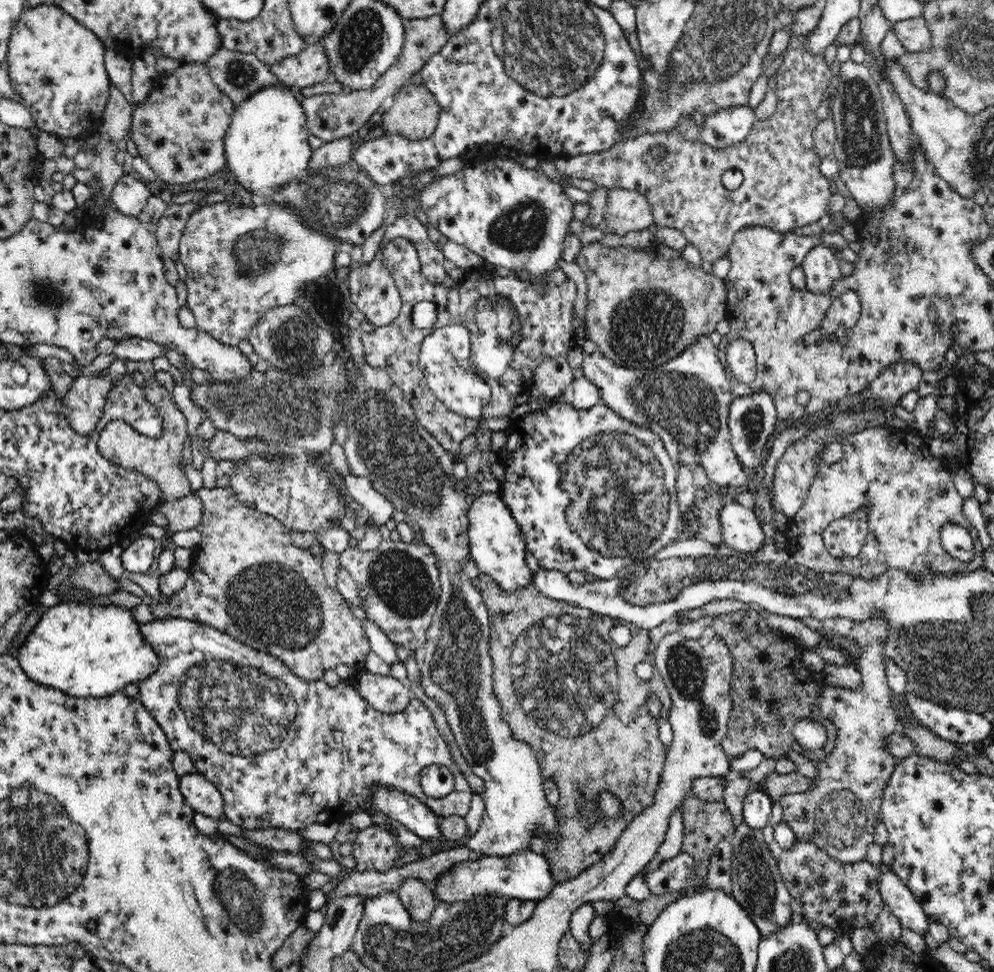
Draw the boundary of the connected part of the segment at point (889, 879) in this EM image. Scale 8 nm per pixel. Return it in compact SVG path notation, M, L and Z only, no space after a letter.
M891 865L880 866L879 892L884 904L901 922L904 929L922 935L928 932L928 917L914 894L896 876Z

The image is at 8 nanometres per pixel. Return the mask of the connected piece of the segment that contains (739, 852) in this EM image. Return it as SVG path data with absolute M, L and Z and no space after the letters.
M742 822L729 838L732 843L733 897L749 912L762 938L784 928L795 917L790 908L791 895L783 882L777 860L772 857L760 829Z

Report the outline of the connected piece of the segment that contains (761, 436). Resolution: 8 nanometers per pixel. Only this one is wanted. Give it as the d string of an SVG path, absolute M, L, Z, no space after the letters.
M760 391L753 395L734 397L730 404L730 416L728 426L730 431L730 442L738 462L746 468L756 468L762 462L762 452L770 436L774 434L778 414L770 395L766 391Z

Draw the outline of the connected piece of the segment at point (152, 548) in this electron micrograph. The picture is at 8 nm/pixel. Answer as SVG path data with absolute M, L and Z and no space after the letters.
M146 535L136 536L135 541L123 550L120 560L125 571L146 574L155 568L158 553L158 541Z

